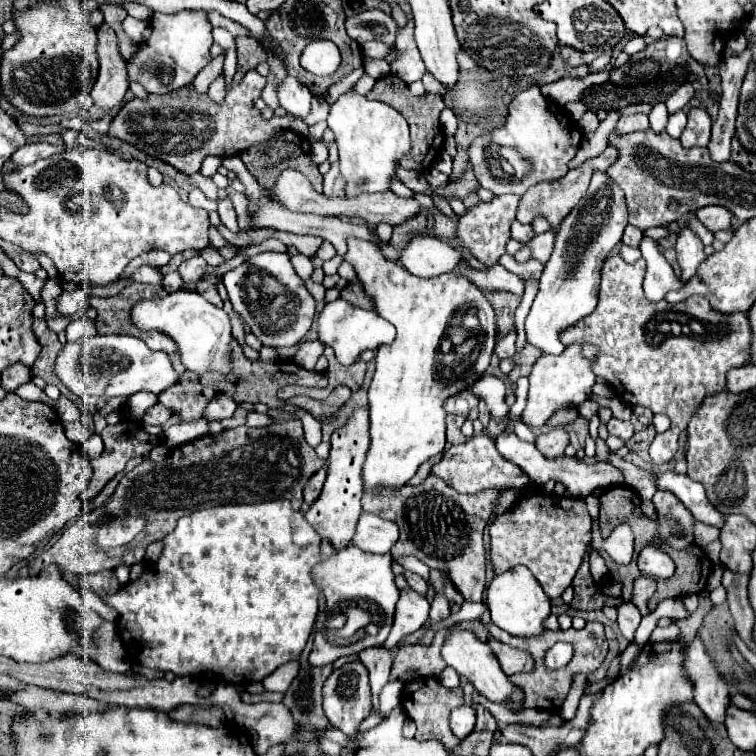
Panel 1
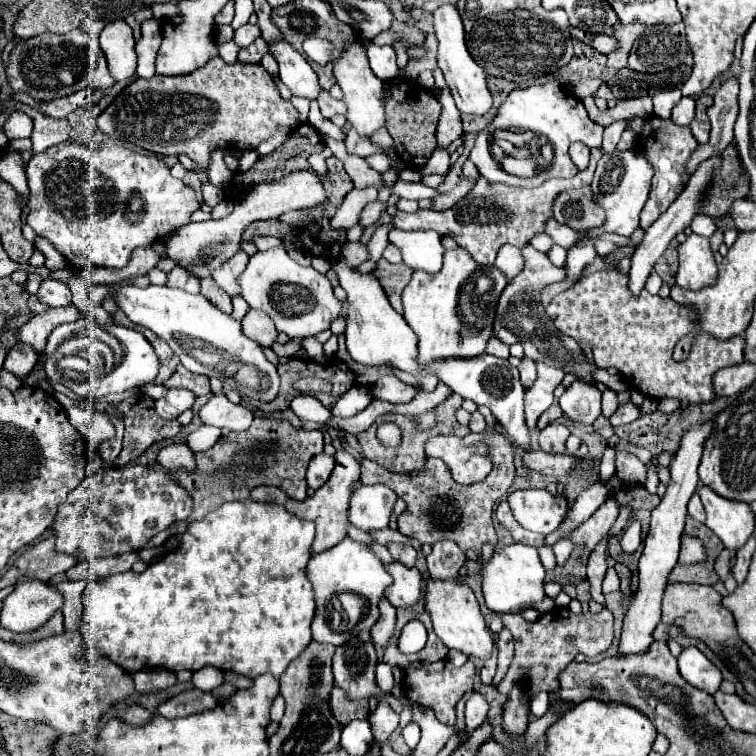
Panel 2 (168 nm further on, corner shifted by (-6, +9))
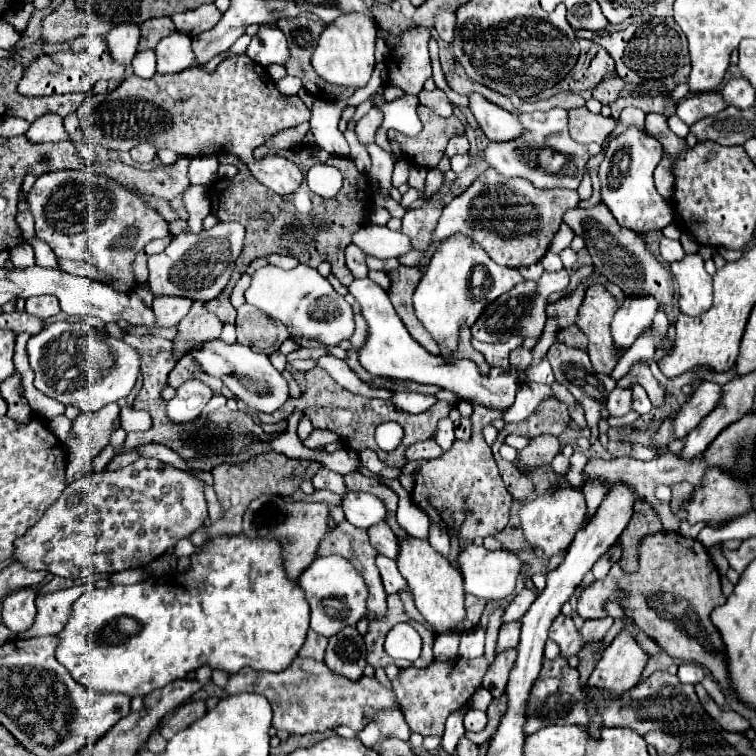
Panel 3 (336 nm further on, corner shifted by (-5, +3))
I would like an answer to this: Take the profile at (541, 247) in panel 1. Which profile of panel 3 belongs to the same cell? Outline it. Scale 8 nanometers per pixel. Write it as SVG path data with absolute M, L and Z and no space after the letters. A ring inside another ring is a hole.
M547 252L541 264L543 264L543 268L545 268L545 270L549 270L549 272L557 272L557 270L561 270L561 268L563 268L561 258L559 258L557 254L553 254L553 252Z

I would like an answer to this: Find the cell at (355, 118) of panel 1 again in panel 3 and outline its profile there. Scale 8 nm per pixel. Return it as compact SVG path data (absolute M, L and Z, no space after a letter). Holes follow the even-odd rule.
M351 12L351 14L343 14L339 18L335 18L335 22L327 24L325 30L321 32L319 44L313 52L311 64L313 64L315 72L331 84L345 84L345 86L363 88L369 82L373 68L375 68L375 56L373 56L375 32L377 32L375 22L365 14Z

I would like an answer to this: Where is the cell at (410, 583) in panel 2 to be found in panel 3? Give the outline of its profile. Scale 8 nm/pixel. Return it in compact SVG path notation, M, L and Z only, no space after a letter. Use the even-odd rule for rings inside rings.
M377 554L375 564L381 572L381 580L383 580L383 586L385 586L387 594L397 594L399 590L407 588L407 582L401 578L401 572L397 570L397 564L391 558L387 558L383 554Z

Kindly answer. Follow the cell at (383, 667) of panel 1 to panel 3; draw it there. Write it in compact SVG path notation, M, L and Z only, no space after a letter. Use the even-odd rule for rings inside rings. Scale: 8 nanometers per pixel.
M339 522L335 526L329 526L327 534L323 536L319 548L317 548L317 556L329 556L329 554L339 554L343 556L345 560L349 560L357 570L359 574L363 576L365 584L367 584L367 590L369 590L369 596L367 596L367 610L375 616L375 618L383 618L385 616L385 610L387 610L387 604L385 604L385 590L383 590L383 584L381 584L381 576L379 576L379 570L375 566L375 556L377 556L377 550L369 544L369 538L367 538L367 530L363 528L357 528L349 522Z

